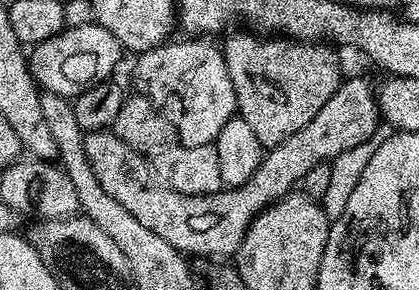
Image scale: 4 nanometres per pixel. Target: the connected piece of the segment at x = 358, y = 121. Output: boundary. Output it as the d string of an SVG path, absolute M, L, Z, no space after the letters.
M351 77L348 81L346 78L325 102L325 107L321 107L321 111L317 111L317 115L313 115L313 119L309 119L309 123L305 123L301 131L289 135L285 143L272 145L266 150L263 162L242 187L224 187L209 195L185 195L173 191L163 184L156 174L155 177L151 174L151 165L142 152L130 149L112 131L99 129L96 133L87 133L83 138L83 146L85 155L89 157L89 167L93 167L93 175L97 175L97 183L101 183L105 195L113 195L113 199L117 199L117 203L121 203L121 207L125 207L125 211L129 211L129 215L137 219L137 223L149 227L153 235L165 239L169 247L173 247L181 254L190 255L192 258L193 256L230 258L239 252L247 228L251 226L258 213L292 192L302 182L305 174L312 167L317 167L317 163L330 163L337 155L372 140L376 136L374 133L378 125L381 125L381 114L376 86L374 84L371 86L363 77Z

